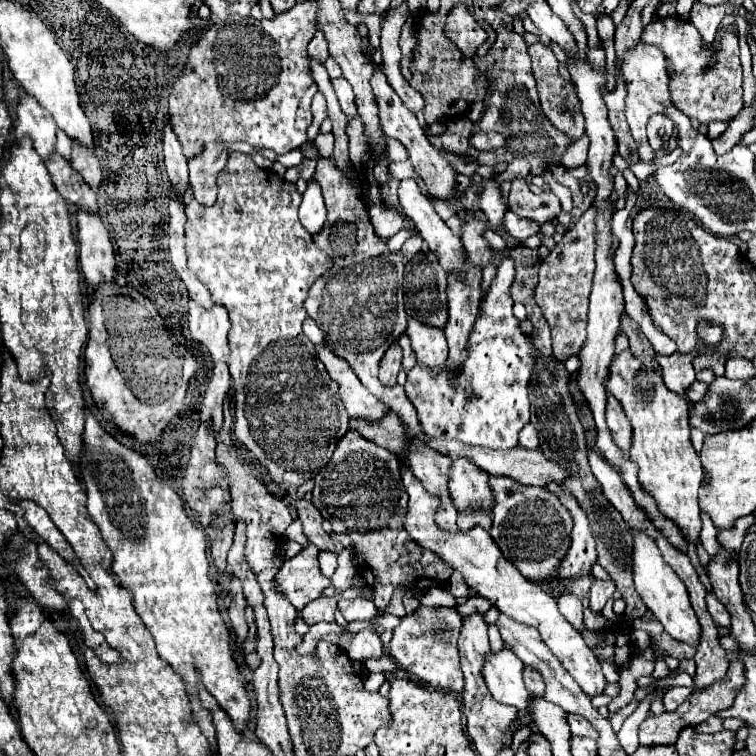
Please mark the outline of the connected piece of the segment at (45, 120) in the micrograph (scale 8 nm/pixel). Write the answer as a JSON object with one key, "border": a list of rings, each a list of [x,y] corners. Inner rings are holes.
{"border":[[[24,95],[24,99],[18,105],[18,125],[16,125],[16,139],[32,139],[32,145],[36,153],[42,157],[42,161],[48,161],[56,147],[56,131],[54,119],[46,109],[42,109],[34,97]]]}

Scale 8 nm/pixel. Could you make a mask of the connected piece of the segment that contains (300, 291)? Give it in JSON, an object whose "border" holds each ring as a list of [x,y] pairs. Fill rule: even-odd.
{"border":[[[232,153],[226,169],[218,175],[218,199],[216,199],[216,203],[212,207],[202,207],[202,205],[198,205],[192,199],[186,205],[186,217],[188,217],[186,219],[186,249],[188,249],[188,257],[190,257],[188,265],[196,273],[196,277],[212,293],[212,303],[222,305],[222,307],[228,309],[230,323],[232,323],[230,333],[228,333],[228,341],[230,341],[228,365],[230,365],[230,375],[232,375],[232,381],[234,381],[234,403],[236,403],[236,407],[234,407],[236,409],[236,413],[234,413],[234,439],[236,439],[238,445],[242,445],[246,449],[244,451],[246,461],[250,465],[254,465],[260,473],[266,473],[270,481],[274,481],[276,485],[282,487],[282,491],[290,491],[294,487],[304,485],[310,479],[314,479],[316,473],[330,461],[328,455],[334,453],[334,447],[338,445],[338,439],[342,439],[346,435],[346,431],[350,429],[350,425],[348,425],[350,417],[348,417],[346,407],[344,407],[340,395],[338,395],[338,385],[330,379],[330,375],[324,369],[322,361],[318,361],[318,353],[316,353],[314,343],[310,343],[310,339],[306,339],[306,335],[302,333],[302,323],[308,317],[304,307],[302,307],[302,303],[304,303],[304,299],[308,295],[308,289],[320,275],[324,275],[324,273],[328,273],[332,269],[334,261],[330,259],[328,253],[324,253],[322,249],[318,249],[314,245],[312,235],[302,227],[302,223],[298,219],[300,201],[302,201],[302,195],[296,191],[294,183],[288,183],[286,179],[282,179],[278,175],[276,175],[276,179],[268,179],[268,171],[256,167],[256,163],[252,161],[250,155]]]}

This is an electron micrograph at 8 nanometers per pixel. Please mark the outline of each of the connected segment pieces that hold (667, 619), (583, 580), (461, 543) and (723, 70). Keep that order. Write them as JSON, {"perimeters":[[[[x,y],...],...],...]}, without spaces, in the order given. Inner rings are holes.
{"perimeters":[[[[628,529],[632,533],[634,539],[634,547],[632,547],[632,577],[634,577],[634,587],[636,593],[640,595],[640,599],[644,601],[644,605],[652,611],[652,615],[664,625],[664,631],[668,631],[674,639],[684,641],[692,647],[698,647],[698,639],[700,639],[700,623],[698,617],[690,605],[688,599],[688,591],[682,583],[682,579],[674,573],[674,569],[664,561],[658,545],[654,543],[654,539],[650,539],[642,529]]],[[[558,491],[556,495],[562,501],[562,505],[568,509],[568,513],[572,515],[572,521],[574,521],[574,527],[570,533],[572,543],[570,543],[570,549],[566,551],[566,557],[562,559],[562,565],[558,567],[556,577],[560,581],[576,579],[568,591],[572,595],[576,595],[578,599],[584,599],[590,595],[590,587],[594,581],[594,577],[592,577],[592,565],[596,563],[594,535],[590,533],[586,511],[578,505],[574,495],[568,491]]],[[[406,465],[402,467],[402,479],[404,479],[404,487],[410,497],[408,513],[406,513],[406,529],[408,529],[410,537],[414,541],[418,541],[422,547],[440,555],[456,571],[460,571],[464,575],[464,581],[468,583],[468,587],[476,589],[482,597],[486,597],[504,615],[508,615],[516,621],[522,621],[526,625],[534,625],[538,629],[542,641],[552,649],[552,653],[558,657],[562,667],[574,677],[574,681],[580,685],[580,689],[588,697],[602,695],[608,681],[604,679],[600,663],[594,657],[594,653],[586,647],[580,631],[574,629],[560,615],[554,597],[550,593],[546,593],[540,585],[528,581],[510,561],[506,561],[488,531],[476,527],[468,533],[458,531],[458,533],[446,533],[446,537],[442,537],[442,529],[438,529],[438,525],[434,525],[434,497],[426,497],[426,489],[422,489],[422,485],[418,485],[418,481],[414,481],[414,475]]],[[[670,17],[670,19],[654,19],[642,33],[642,41],[646,41],[646,45],[658,45],[664,55],[668,65],[674,65],[676,75],[670,77],[670,91],[672,91],[672,101],[674,105],[688,117],[698,119],[702,125],[710,123],[710,121],[730,121],[734,115],[740,113],[742,109],[742,65],[738,59],[738,37],[732,31],[722,31],[722,43],[720,43],[720,51],[718,51],[718,63],[712,69],[704,69],[704,63],[710,59],[712,47],[702,51],[700,49],[700,33],[698,29],[690,23],[690,21],[682,21],[678,17]]]]}

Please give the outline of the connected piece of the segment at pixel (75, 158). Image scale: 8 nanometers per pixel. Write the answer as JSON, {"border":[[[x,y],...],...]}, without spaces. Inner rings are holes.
{"border":[[[74,145],[72,151],[72,167],[76,173],[80,173],[80,177],[96,191],[100,181],[102,181],[102,167],[96,159],[96,155],[86,153],[86,149],[78,149],[78,145]]]}

